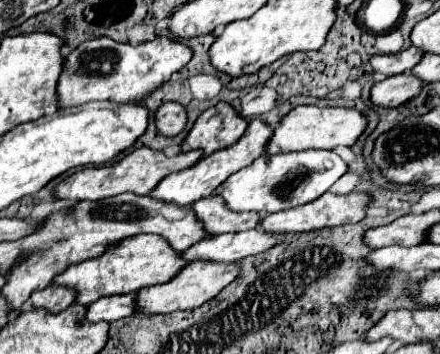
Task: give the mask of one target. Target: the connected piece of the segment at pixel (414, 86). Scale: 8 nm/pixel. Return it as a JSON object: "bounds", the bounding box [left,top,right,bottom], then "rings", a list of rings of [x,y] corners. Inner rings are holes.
{"bounds":[371,71,423,107],"rings":[[[411,71],[393,75],[393,77],[387,77],[385,81],[379,81],[373,85],[371,101],[375,105],[383,105],[383,107],[399,107],[405,101],[417,97],[421,93],[421,87],[423,87],[423,81],[417,79],[415,75],[411,75]]]}

